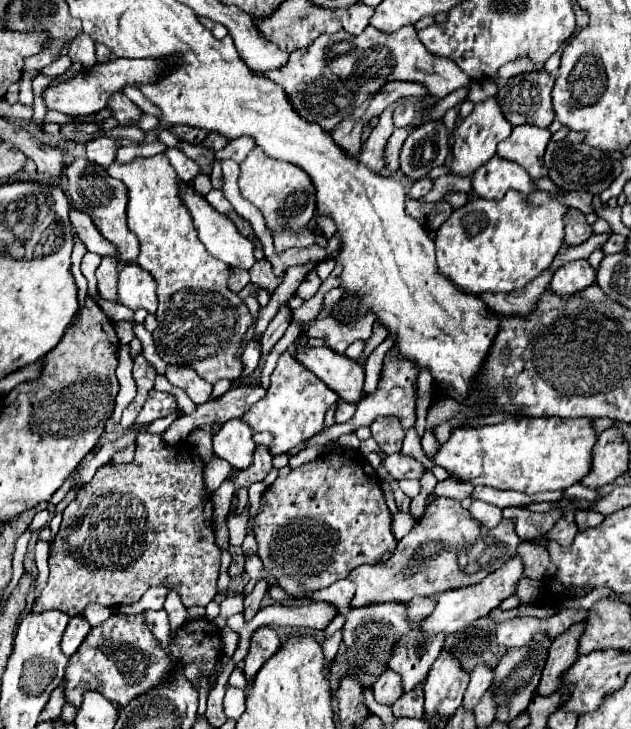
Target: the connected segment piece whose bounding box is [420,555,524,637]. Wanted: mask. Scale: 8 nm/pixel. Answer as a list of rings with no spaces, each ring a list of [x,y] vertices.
[[[516,555],[514,559],[506,561],[504,567],[500,567],[498,571],[488,575],[484,581],[480,581],[480,583],[476,583],[472,587],[462,587],[462,589],[456,589],[456,591],[440,593],[436,597],[434,611],[420,623],[422,635],[426,635],[426,637],[434,637],[438,633],[450,635],[450,633],[456,633],[456,631],[468,627],[472,621],[476,621],[480,617],[486,617],[494,607],[500,605],[502,599],[506,599],[506,597],[510,597],[514,593],[514,587],[518,583],[518,579],[524,577],[522,573],[524,573],[524,565],[522,565],[522,559]]]

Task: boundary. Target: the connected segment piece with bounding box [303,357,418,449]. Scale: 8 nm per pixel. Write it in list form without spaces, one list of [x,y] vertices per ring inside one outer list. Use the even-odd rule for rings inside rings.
[[[384,357],[384,369],[382,369],[382,375],[380,375],[380,381],[378,381],[378,389],[372,393],[372,395],[366,395],[358,407],[356,407],[356,415],[344,423],[344,425],[332,425],[328,429],[324,429],[320,433],[309,438],[305,444],[304,449],[320,445],[325,446],[330,441],[336,441],[340,435],[344,433],[352,433],[354,429],[358,427],[364,427],[364,425],[370,425],[376,417],[380,415],[394,415],[402,421],[402,427],[408,431],[410,427],[414,427],[414,421],[416,421],[416,411],[414,411],[414,403],[416,403],[416,377],[418,377],[418,369],[412,365],[412,363],[404,363],[402,359],[398,361],[396,357]]]

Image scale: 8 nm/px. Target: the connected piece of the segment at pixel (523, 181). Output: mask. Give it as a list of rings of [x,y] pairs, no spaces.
[[[494,155],[486,165],[474,171],[472,185],[478,197],[482,199],[494,199],[494,195],[506,195],[506,191],[514,189],[522,193],[524,197],[538,191],[534,179],[512,161],[504,161],[498,155]]]

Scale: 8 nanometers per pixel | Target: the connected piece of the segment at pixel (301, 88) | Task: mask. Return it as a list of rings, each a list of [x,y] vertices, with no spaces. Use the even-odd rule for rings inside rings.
[[[368,25],[356,37],[344,31],[334,35],[320,35],[310,47],[290,53],[290,61],[282,69],[268,71],[264,75],[282,85],[294,109],[304,119],[318,123],[324,131],[332,131],[348,115],[348,111],[362,105],[388,81],[400,79],[424,83],[438,99],[464,85],[470,85],[468,75],[464,75],[460,67],[452,63],[452,59],[438,57],[422,45],[412,25],[402,27],[396,33],[384,33]],[[344,55],[358,57],[356,67],[352,67],[348,79],[344,79]]]

